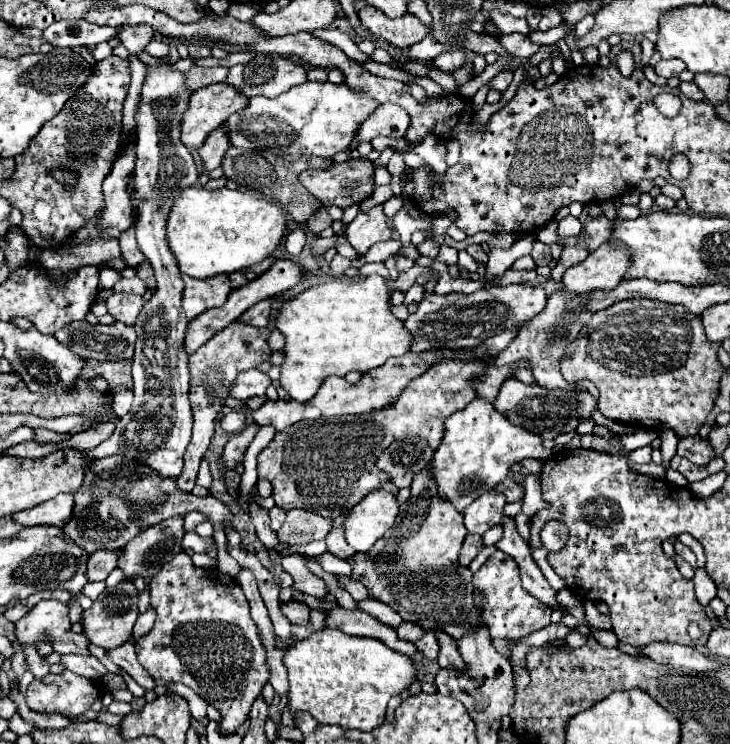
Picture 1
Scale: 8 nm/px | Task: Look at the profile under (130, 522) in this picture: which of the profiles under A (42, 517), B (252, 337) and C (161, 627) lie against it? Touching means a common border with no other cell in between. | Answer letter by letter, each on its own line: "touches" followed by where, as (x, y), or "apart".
A: touches (73, 511)
B: touches (180, 490)
C: touches (225, 573)

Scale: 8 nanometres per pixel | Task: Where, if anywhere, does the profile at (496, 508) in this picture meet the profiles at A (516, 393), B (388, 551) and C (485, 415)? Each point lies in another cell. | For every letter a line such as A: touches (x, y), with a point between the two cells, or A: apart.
A: apart
B: touches (464, 523)
C: touches (479, 495)

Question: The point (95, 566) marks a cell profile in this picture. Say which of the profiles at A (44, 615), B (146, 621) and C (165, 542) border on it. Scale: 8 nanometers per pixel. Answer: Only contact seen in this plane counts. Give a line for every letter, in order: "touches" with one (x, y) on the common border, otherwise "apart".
A: apart
B: apart
C: touches (120, 556)

